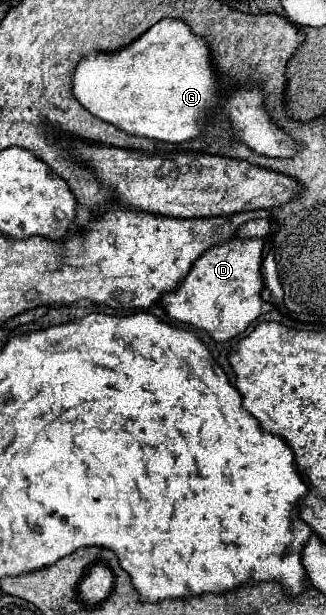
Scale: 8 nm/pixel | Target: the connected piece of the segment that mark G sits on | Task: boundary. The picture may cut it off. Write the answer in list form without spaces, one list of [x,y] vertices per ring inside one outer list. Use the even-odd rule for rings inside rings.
[[[162,18],[140,38],[114,52],[86,54],[72,76],[74,98],[96,118],[118,130],[156,142],[184,144],[214,128],[216,116],[226,116],[234,142],[246,144],[252,152],[272,158],[292,158],[302,150],[290,134],[278,126],[266,104],[260,84],[226,88],[214,66],[206,38],[196,36],[186,22]]]

